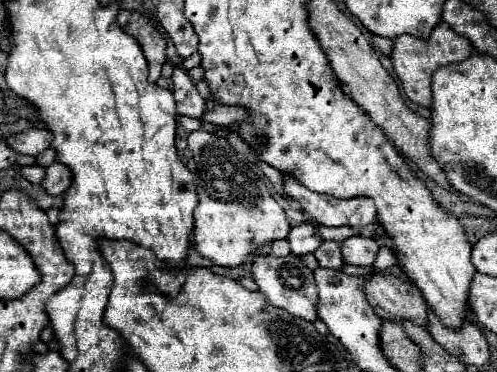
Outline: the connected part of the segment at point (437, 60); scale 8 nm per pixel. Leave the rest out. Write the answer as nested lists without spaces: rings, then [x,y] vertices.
[[[440,21],[428,39],[422,39],[422,37],[414,37],[414,35],[400,35],[396,37],[394,41],[394,47],[392,47],[392,53],[390,53],[390,59],[392,59],[392,65],[394,65],[394,71],[396,75],[400,77],[402,81],[402,87],[408,95],[410,101],[414,101],[416,105],[424,105],[424,107],[430,107],[430,101],[432,101],[432,89],[430,89],[430,81],[432,81],[432,73],[442,67],[442,65],[448,65],[448,63],[454,63],[454,61],[462,61],[466,59],[468,55],[472,53],[472,45],[466,37],[454,33],[450,29],[450,25],[446,25],[444,21]]]

